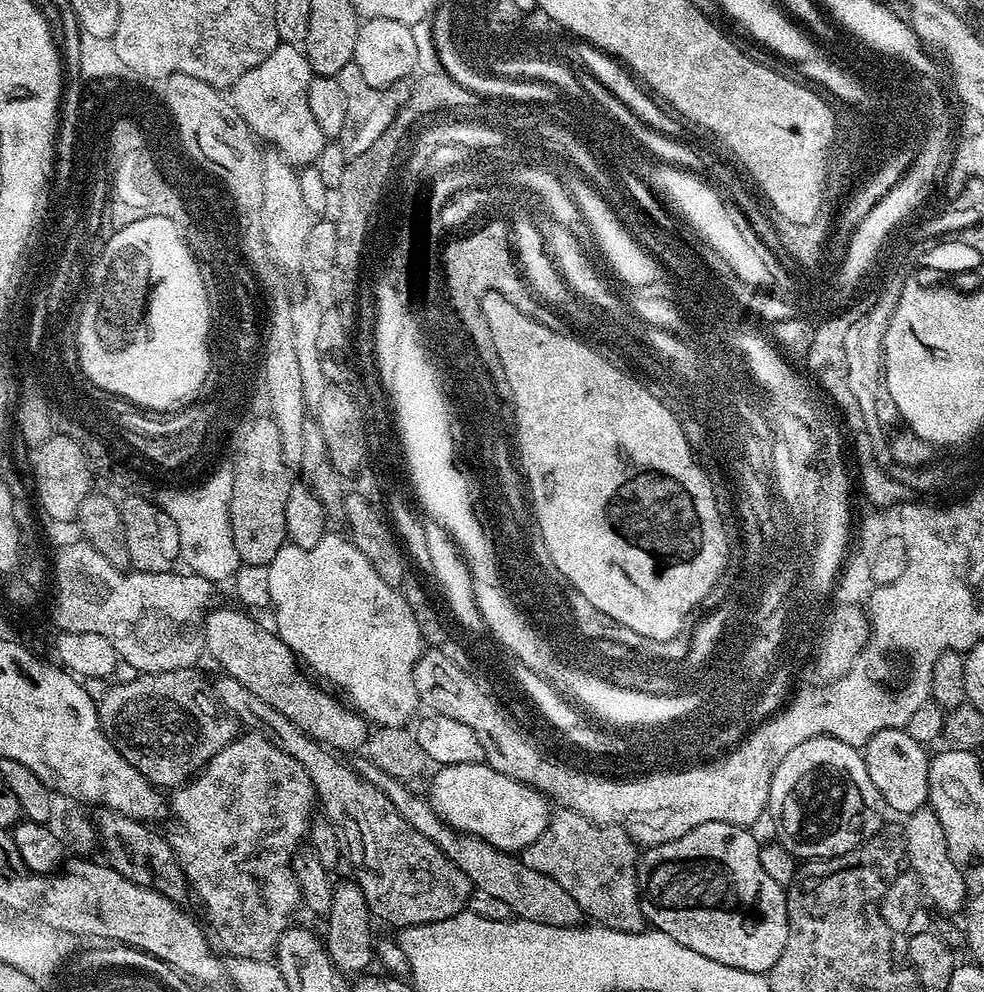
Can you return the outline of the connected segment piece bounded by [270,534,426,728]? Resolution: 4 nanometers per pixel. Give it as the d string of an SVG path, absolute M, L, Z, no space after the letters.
M325 534L318 546L310 550L298 548L298 554L300 562L296 562L290 574L270 574L270 608L276 611L276 635L302 661L303 667L313 677L319 678L325 685L333 684L328 685L333 689L341 688L345 696L343 699L365 721L385 728L407 725L417 715L418 709L412 671L426 648L409 601L397 589L391 588L380 577L378 570L370 566L369 561L360 562L360 568L370 570L370 586L360 586L360 590L356 590L352 584L340 580L338 554L334 554L334 534Z

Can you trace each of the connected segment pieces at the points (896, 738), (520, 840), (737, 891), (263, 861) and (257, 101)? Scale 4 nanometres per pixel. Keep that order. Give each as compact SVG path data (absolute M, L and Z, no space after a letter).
M904 728L878 730L862 749L870 782L878 786L878 794L889 809L901 814L916 812L928 804L928 766L930 756L925 745L914 742Z
M486 763L446 764L435 771L426 799L437 816L457 832L477 836L502 852L516 854L546 830L549 801L529 784L506 778L506 774L498 774Z
M706 822L686 834L682 838L674 838L665 844L654 844L647 849L648 852L639 857L636 861L636 885L640 891L640 909L644 915L645 921L655 931L666 934L678 942L678 946L686 946L686 950L694 950L694 954L702 954L702 958L710 958L710 962L722 962L722 966L730 966L734 970L746 970L747 972L758 972L766 974L778 962L782 950L786 946L788 937L788 898L785 885L774 882L762 870L760 861L761 841L756 840L756 836L745 825L731 824L730 822Z
M248 730L243 734L237 735L226 747L218 750L218 754L214 754L214 758L210 758L206 767L201 768L188 783L180 785L171 793L170 812L173 817L176 815L177 822L184 827L184 833L180 836L180 844L178 843L180 865L185 878L188 880L191 895L197 896L201 906L204 907L204 916L208 919L209 924L207 927L209 929L212 927L216 931L216 936L220 939L221 946L228 951L229 957L268 960L275 953L278 938L284 933L284 929L289 927L291 920L288 919L291 918L292 911L295 910L296 906L298 908L301 903L299 884L294 875L290 874L290 869L293 867L293 859L298 852L296 847L300 843L304 844L308 835L309 821L314 816L316 791L304 767L294 758L290 758L290 754L278 750L278 746L274 746L263 732Z
M281 42L254 70L246 70L230 89L230 103L261 141L269 140L275 151L293 166L317 163L326 137L312 113L307 91L314 77L308 58L295 44Z

